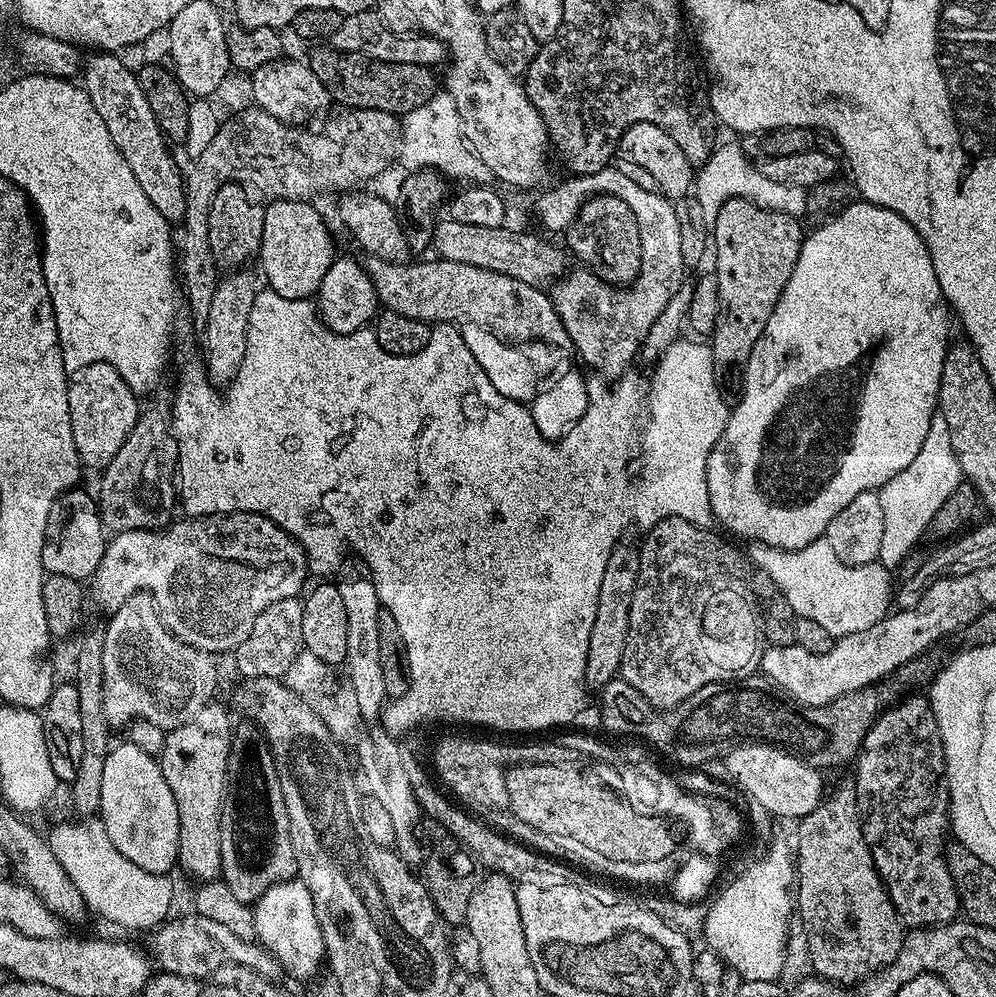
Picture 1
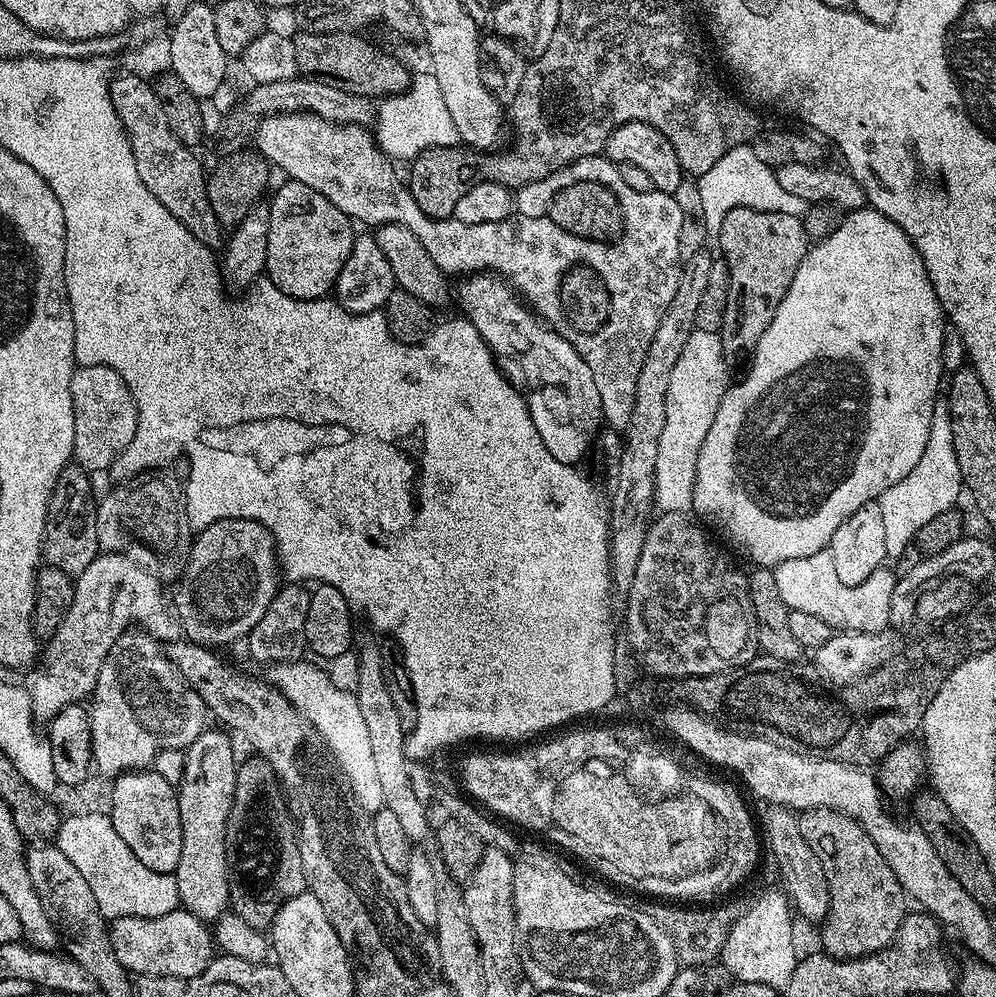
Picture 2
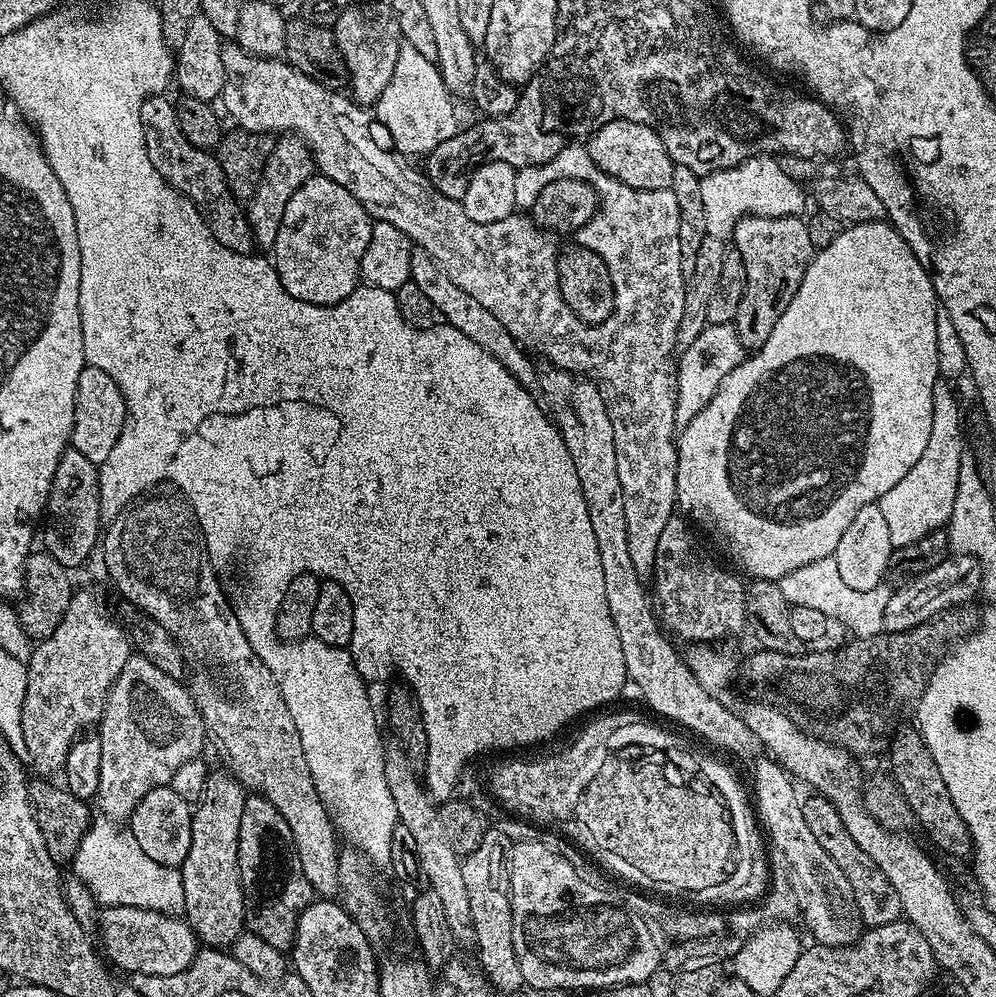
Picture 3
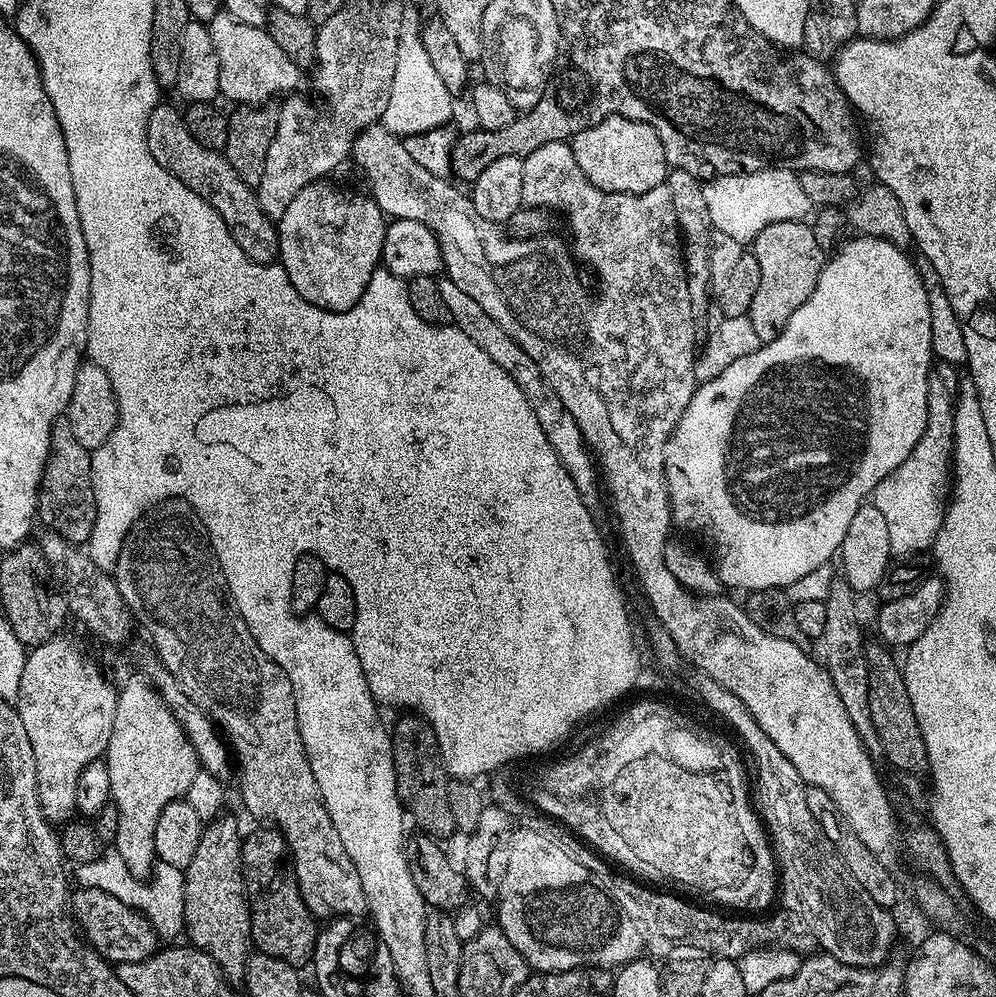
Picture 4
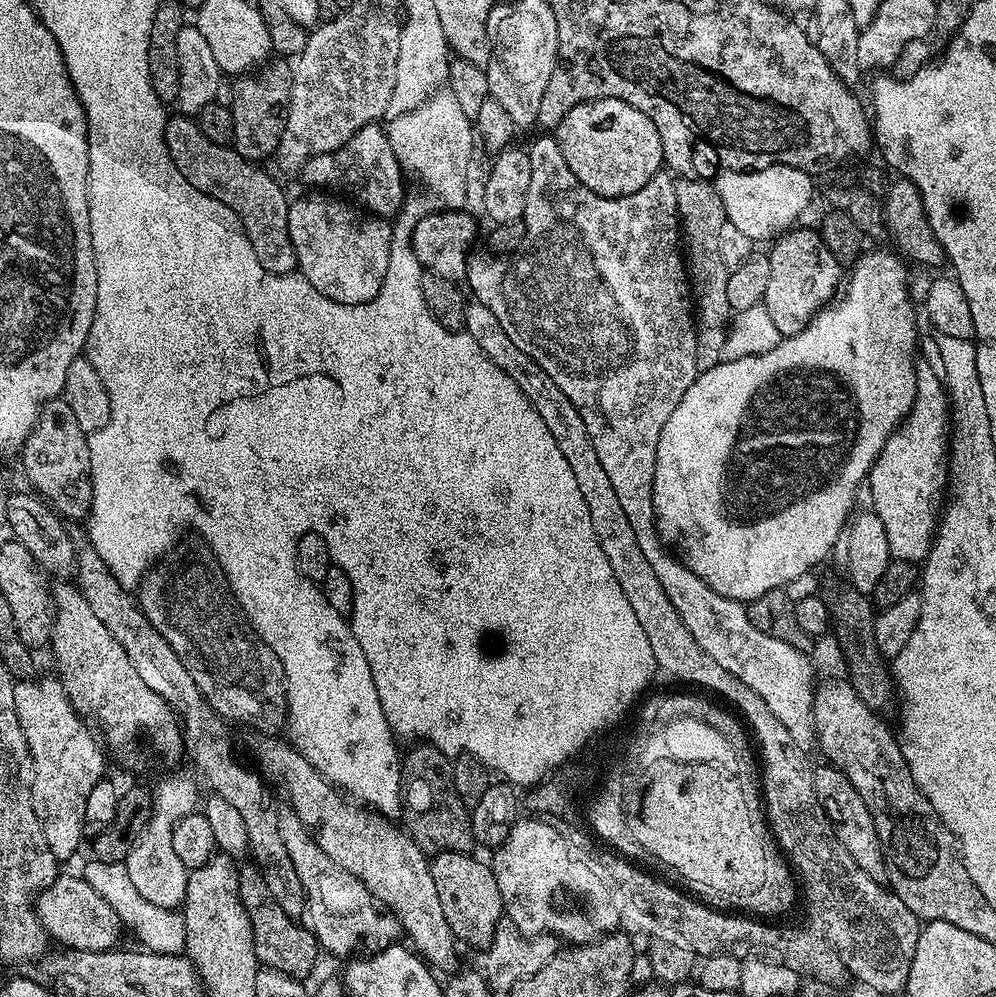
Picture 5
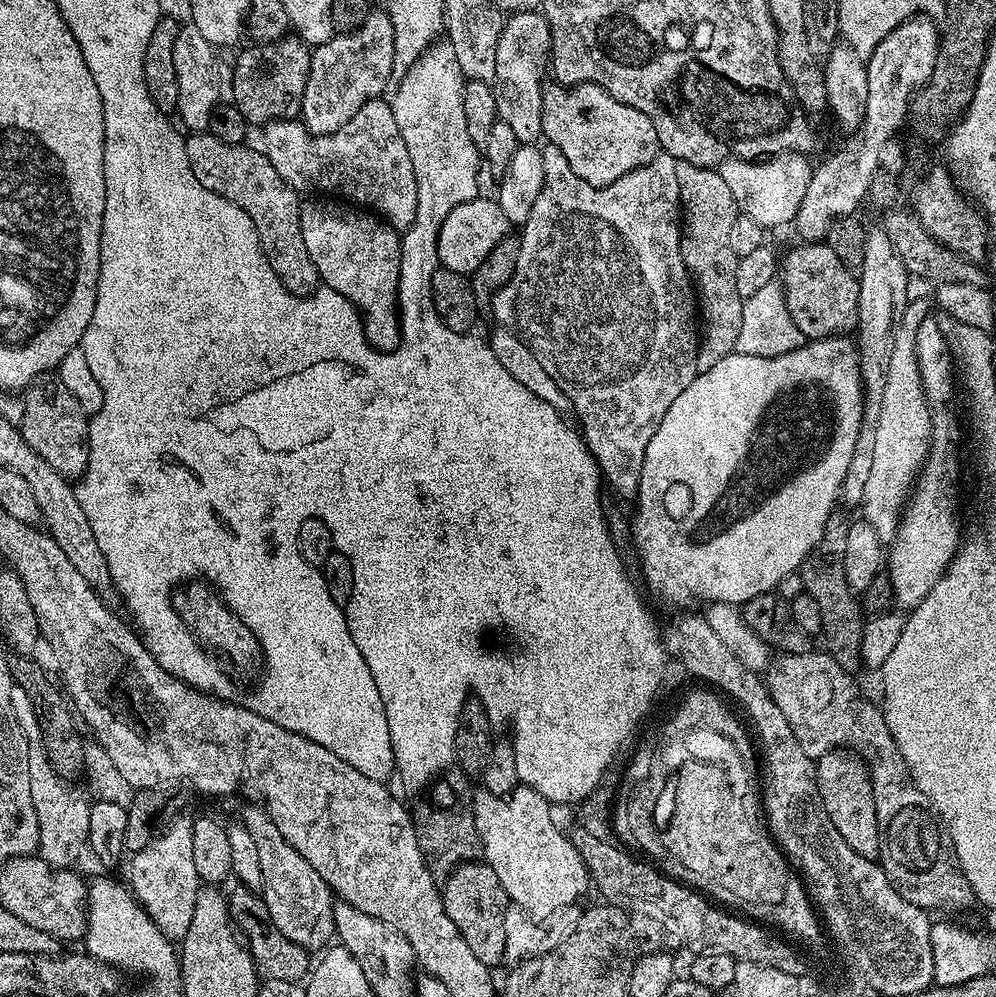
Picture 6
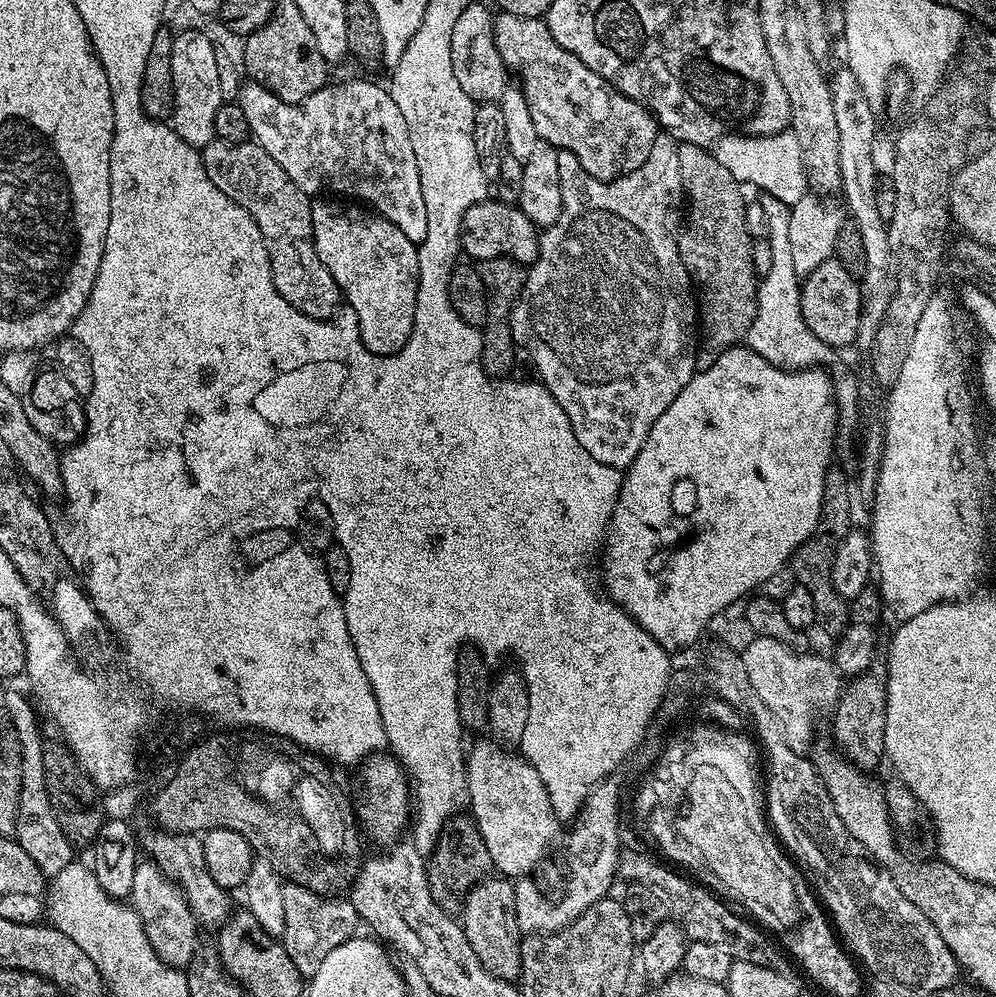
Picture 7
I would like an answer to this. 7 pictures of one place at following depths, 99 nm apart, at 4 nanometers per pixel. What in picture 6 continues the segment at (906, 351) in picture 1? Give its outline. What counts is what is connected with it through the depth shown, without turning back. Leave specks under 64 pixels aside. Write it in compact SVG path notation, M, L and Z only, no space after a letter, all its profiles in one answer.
M828 336L825 340L808 340L793 352L774 358L751 356L731 352L722 362L714 362L710 370L697 372L694 382L674 398L670 410L658 422L650 446L646 446L646 458L642 462L640 488L636 491L636 517L630 520L630 544L640 555L644 567L644 580L648 588L660 600L668 604L692 604L704 600L708 604L735 604L742 606L750 598L763 592L776 590L782 578L797 571L810 550L818 546L828 520L838 508L840 487L846 478L854 445L858 443L860 427L864 425L864 388L860 385L860 357L851 339L844 336Z

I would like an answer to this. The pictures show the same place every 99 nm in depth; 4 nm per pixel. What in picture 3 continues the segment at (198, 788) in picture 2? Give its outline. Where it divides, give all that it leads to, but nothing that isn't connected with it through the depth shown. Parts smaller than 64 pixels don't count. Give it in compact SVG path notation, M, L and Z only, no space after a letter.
M227 770L209 771L208 781L198 803L192 810L192 829L190 830L190 854L186 862L180 865L182 890L186 890L186 902L183 915L196 934L201 945L223 949L231 946L245 931L244 923L244 887L238 874L238 826L242 826L242 810L246 810L246 789L236 781Z

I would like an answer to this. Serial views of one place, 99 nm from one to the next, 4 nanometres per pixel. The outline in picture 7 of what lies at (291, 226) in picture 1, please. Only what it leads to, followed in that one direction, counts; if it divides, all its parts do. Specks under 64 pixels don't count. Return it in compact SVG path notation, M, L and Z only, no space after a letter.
M316 198L312 200L312 241L316 247L316 257L330 270L334 282L340 287L340 295L347 307L356 315L360 327L360 337L368 352L375 356L393 356L412 333L412 319L416 309L418 294L418 245L410 242L394 222L378 216L367 207L356 202L345 202L340 198Z

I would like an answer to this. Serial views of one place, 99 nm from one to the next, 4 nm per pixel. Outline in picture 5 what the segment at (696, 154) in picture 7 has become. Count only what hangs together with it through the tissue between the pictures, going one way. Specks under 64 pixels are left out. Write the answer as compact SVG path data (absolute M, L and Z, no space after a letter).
M676 180L674 198L678 206L682 244L686 249L686 271L690 292L694 297L696 319L696 366L700 372L710 370L722 361L722 346L726 342L729 321L734 311L726 296L726 284L730 270L722 262L722 250L718 250L718 234L726 223L722 198L718 198L715 183L706 180Z

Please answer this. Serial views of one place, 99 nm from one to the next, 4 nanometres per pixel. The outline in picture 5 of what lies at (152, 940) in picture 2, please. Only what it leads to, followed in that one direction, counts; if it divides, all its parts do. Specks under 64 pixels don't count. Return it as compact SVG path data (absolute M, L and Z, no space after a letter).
M57 875L50 886L46 886L35 898L38 922L48 931L49 937L56 940L61 949L74 952L106 952L121 943L122 925L118 914L110 910L110 902L84 880L83 875Z

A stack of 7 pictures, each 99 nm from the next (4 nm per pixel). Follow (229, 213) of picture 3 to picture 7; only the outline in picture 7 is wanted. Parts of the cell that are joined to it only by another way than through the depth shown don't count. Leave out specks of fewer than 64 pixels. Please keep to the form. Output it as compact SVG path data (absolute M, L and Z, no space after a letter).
M214 139L202 150L204 172L234 203L240 204L254 218L268 248L272 263L274 286L290 306L298 311L308 310L310 318L330 320L342 304L340 287L334 282L330 270L322 266L316 257L316 247L312 241L312 200L293 182L286 170L262 150L255 142L231 144Z

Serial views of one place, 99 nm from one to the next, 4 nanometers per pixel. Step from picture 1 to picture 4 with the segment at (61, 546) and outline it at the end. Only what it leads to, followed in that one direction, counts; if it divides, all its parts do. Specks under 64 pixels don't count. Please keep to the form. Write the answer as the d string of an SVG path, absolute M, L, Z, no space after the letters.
M67 419L57 420L52 428L52 441L44 476L40 480L38 516L45 529L56 532L77 546L87 545L94 530L96 503L92 489L92 452L78 444L74 430L70 430Z

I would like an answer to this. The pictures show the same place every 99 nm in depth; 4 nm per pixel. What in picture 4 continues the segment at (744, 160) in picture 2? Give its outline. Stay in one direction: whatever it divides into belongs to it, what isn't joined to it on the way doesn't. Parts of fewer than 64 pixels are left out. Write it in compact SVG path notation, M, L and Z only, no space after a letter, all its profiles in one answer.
M764 168L743 176L718 176L704 184L704 193L713 229L730 234L730 238L738 238L743 245L755 240L770 222L804 220L810 210L799 175L790 168Z

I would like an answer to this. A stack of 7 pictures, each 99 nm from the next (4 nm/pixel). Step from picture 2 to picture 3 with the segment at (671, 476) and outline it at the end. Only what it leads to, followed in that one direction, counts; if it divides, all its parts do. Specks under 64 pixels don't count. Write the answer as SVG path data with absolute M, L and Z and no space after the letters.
M709 324L694 338L694 342L683 349L680 364L678 360L678 379L676 382L676 422L683 426L689 424L701 410L714 398L722 378L734 370L746 358L746 350L738 338L735 327L732 324Z

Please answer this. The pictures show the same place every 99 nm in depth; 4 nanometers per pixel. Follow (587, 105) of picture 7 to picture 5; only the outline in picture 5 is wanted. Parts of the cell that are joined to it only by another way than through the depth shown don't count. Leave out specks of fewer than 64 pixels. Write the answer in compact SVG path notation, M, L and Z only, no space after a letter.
M602 98L601 100L591 100L588 104L579 104L562 118L562 122L554 129L554 135L558 142L558 150L562 150L562 158L566 158L566 166L570 166L574 178L582 182L594 194L605 196L606 198L618 198L619 196L629 196L646 182L650 182L654 177L661 175L665 167L664 151L662 150L662 138L658 138L658 126L642 114L642 110L634 110L626 102L618 98Z

